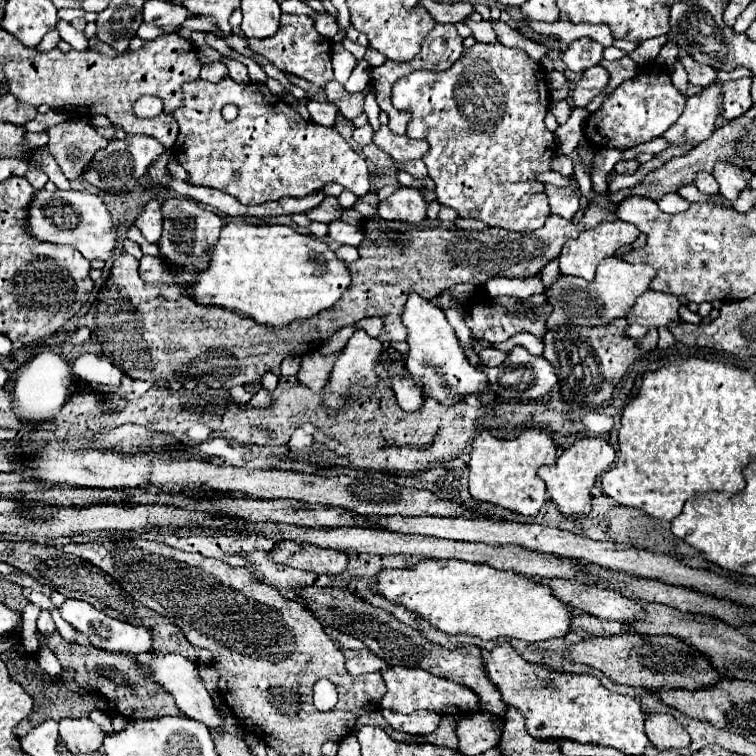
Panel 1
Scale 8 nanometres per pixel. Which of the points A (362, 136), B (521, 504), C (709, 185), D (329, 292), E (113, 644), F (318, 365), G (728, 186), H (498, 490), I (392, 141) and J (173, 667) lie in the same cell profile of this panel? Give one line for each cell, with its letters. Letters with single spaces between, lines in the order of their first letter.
A
B H
C
D
E
F
G
I
J

